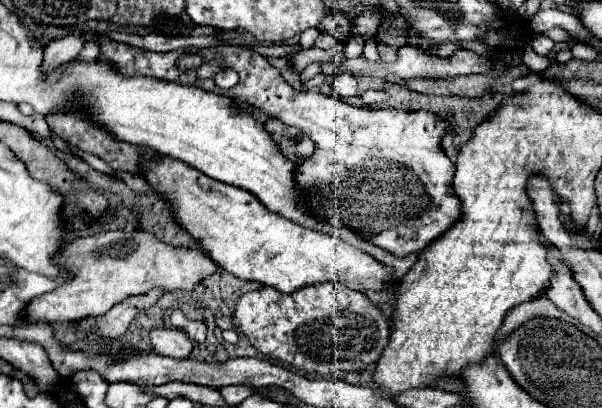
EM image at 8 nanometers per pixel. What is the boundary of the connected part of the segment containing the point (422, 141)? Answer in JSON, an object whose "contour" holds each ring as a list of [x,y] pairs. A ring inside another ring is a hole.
{"contour":[[[106,37],[98,43],[102,47],[98,61],[112,63],[124,77],[146,75],[240,99],[284,125],[302,129],[316,145],[314,153],[298,165],[294,175],[294,183],[300,187],[300,195],[304,195],[304,209],[314,219],[350,227],[360,239],[374,247],[390,251],[396,257],[420,253],[430,239],[436,239],[436,235],[456,219],[456,211],[460,211],[460,203],[452,191],[454,163],[440,145],[442,137],[448,133],[448,121],[436,113],[354,107],[324,93],[298,91],[288,85],[280,71],[260,53],[248,47],[188,47],[184,51],[202,55],[204,65],[178,73],[176,79],[176,59],[180,51],[156,53]],[[220,67],[236,69],[240,83],[232,89],[220,89],[214,81]]]}

